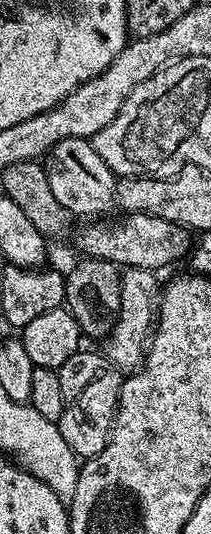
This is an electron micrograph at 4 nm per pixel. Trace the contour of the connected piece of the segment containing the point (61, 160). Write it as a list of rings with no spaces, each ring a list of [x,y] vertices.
[[[65,139],[64,141],[60,141],[50,152],[48,152],[48,160],[50,159],[50,163],[47,162],[45,164],[46,168],[46,176],[48,177],[48,185],[52,185],[52,194],[55,195],[56,201],[60,201],[60,205],[62,208],[68,212],[70,212],[71,216],[78,217],[78,215],[86,215],[82,217],[102,217],[105,211],[115,210],[116,200],[114,197],[114,189],[116,186],[116,176],[113,171],[110,170],[108,165],[104,165],[104,157],[100,157],[100,153],[96,153],[96,149],[94,148],[93,142],[88,139]]]

